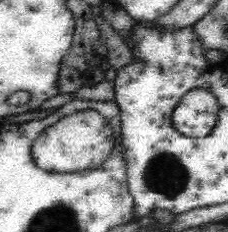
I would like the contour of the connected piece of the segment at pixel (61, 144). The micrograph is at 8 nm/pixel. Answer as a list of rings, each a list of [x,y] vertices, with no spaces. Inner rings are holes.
[[[87,109],[65,116],[53,126],[44,128],[31,147],[31,157],[41,170],[64,175],[99,168],[113,149],[112,128],[106,118],[97,111]]]

